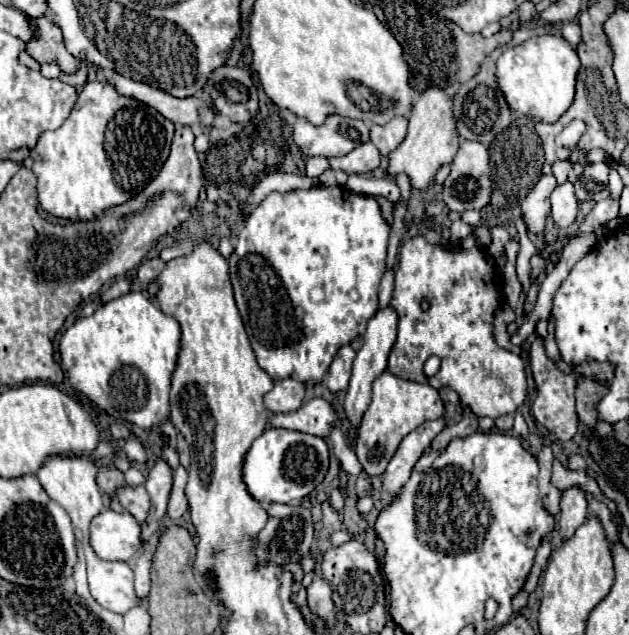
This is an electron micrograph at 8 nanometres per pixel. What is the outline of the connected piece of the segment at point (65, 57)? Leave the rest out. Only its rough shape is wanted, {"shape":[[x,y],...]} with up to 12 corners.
{"shape":[[46,16],[30,20],[38,36],[26,52],[40,64],[74,72],[78,60],[64,48],[60,28]]}

